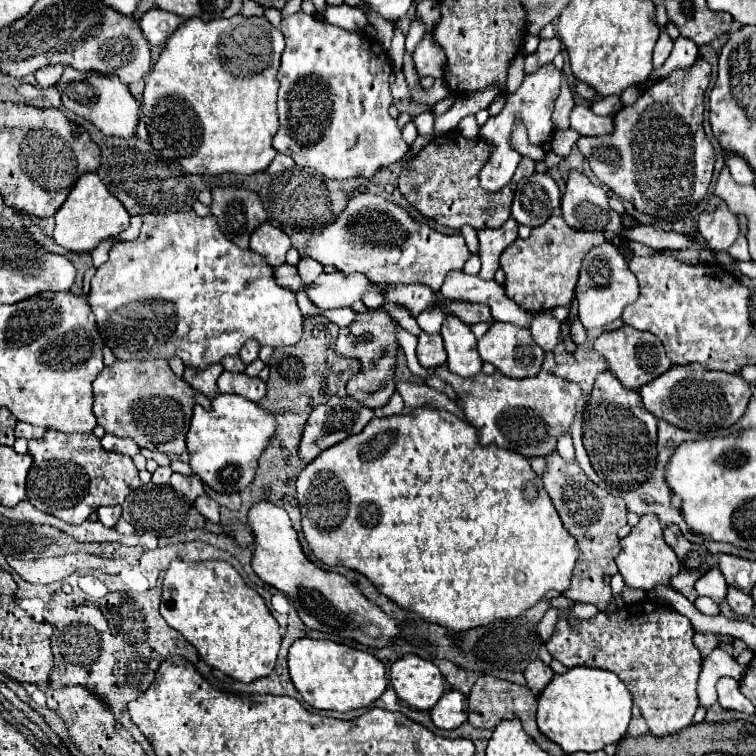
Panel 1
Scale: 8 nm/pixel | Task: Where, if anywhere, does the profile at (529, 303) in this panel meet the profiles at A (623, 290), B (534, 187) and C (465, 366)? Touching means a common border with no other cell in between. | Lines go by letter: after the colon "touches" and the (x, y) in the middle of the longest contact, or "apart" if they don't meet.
A: touches (581, 263)
B: touches (545, 221)
C: apart

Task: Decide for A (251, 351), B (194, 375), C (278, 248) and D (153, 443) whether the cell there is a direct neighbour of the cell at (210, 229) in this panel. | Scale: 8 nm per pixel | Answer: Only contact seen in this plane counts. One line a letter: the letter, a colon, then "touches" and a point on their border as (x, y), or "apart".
A: touches (246, 342)
B: touches (202, 368)
C: touches (263, 257)
D: touches (142, 359)

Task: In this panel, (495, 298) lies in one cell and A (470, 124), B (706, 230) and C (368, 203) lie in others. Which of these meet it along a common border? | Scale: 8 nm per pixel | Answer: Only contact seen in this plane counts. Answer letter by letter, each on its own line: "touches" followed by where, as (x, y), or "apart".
A: apart
B: apart
C: touches (446, 274)

